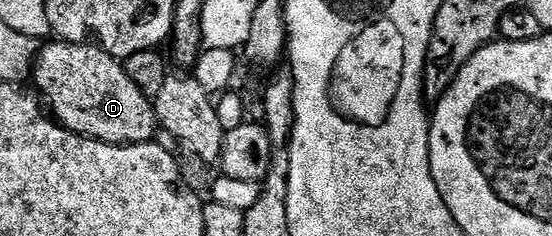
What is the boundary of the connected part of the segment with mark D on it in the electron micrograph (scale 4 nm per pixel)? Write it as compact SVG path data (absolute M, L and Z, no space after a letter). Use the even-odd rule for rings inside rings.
M91 41L85 43L54 42L48 42L39 51L34 62L33 78L35 77L36 85L43 90L42 98L59 126L83 135L87 139L99 139L103 143L149 143L156 138L155 130L159 131L161 126L154 102L149 98L148 92L142 91L131 80L126 66L120 60Z

